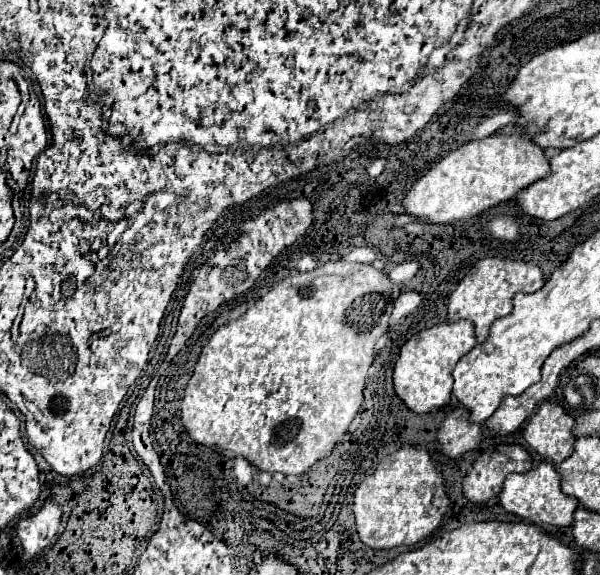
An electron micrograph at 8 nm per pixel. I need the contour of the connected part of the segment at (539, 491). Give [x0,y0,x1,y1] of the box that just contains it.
[499,462,579,526]

